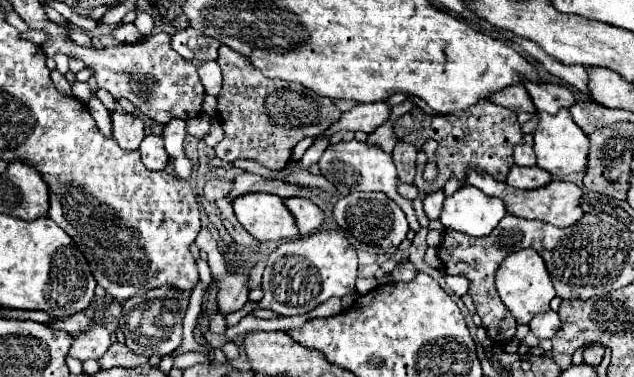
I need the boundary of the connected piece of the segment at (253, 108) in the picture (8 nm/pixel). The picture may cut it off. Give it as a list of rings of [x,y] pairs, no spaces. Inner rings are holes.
[[[220,46],[218,64],[224,82],[222,92],[216,98],[216,110],[224,128],[224,140],[214,150],[224,162],[246,158],[256,160],[270,170],[282,170],[290,162],[292,148],[302,138],[314,138],[340,120],[340,110],[328,98],[322,98],[296,82],[264,78],[248,58],[236,54],[228,46]]]

